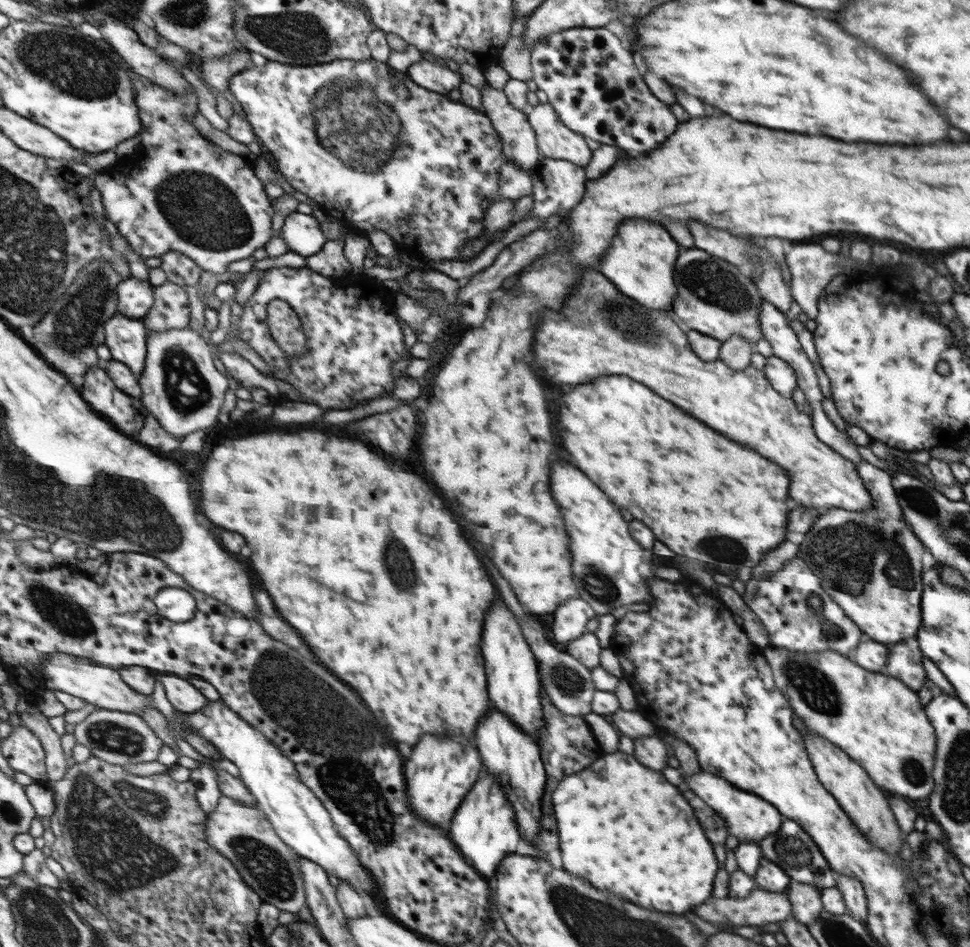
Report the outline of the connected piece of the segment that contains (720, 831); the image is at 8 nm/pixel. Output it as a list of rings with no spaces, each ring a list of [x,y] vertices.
[[[686,790],[684,796],[690,802],[690,806],[694,808],[694,814],[696,814],[696,818],[698,818],[704,834],[708,836],[708,840],[714,842],[714,844],[724,844],[726,838],[728,838],[728,826],[722,820],[722,816],[716,810],[708,808],[694,792]]]

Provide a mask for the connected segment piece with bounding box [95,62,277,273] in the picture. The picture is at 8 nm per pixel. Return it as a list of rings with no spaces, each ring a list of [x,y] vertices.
[[[126,62],[126,66],[134,74],[132,77],[138,88],[138,104],[144,121],[138,151],[142,160],[136,167],[126,165],[126,170],[116,178],[116,182],[112,170],[95,175],[106,218],[118,226],[120,233],[144,259],[163,258],[170,251],[178,251],[196,260],[205,270],[226,273],[232,262],[254,256],[256,250],[266,248],[274,238],[277,210],[266,192],[264,180],[258,176],[256,161],[224,150],[200,134],[194,126],[194,118],[200,112],[196,90],[190,94],[174,94],[154,80],[134,72],[132,64]]]

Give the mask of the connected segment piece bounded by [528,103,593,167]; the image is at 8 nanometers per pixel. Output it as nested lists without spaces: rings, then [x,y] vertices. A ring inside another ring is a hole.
[[[540,103],[529,107],[528,114],[530,123],[537,131],[542,154],[558,160],[568,160],[580,167],[588,165],[593,151],[588,147],[585,135],[570,130],[558,117],[552,104]]]

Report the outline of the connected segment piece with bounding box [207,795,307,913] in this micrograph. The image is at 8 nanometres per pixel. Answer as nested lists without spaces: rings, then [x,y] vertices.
[[[224,795],[218,808],[219,810],[209,816],[207,823],[209,842],[238,867],[245,882],[249,883],[265,899],[265,902],[273,904],[280,910],[300,912],[307,905],[307,885],[300,865],[303,857],[278,835],[274,824],[269,820],[269,815],[260,806],[252,807],[236,798]]]

